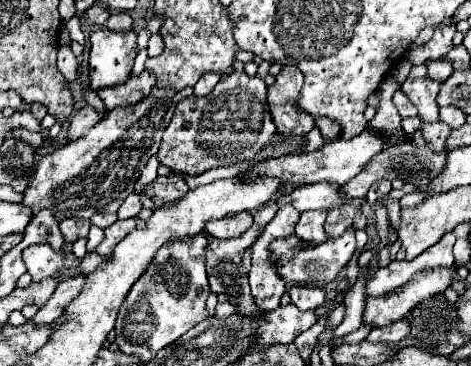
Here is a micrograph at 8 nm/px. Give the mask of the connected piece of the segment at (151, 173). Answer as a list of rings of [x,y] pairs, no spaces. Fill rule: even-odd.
[[[154,155],[149,159],[149,162],[146,164],[139,180],[136,182],[134,187],[135,193],[139,194],[144,185],[154,181],[155,178],[157,178],[157,168],[159,167],[159,164],[160,162],[157,155]]]

